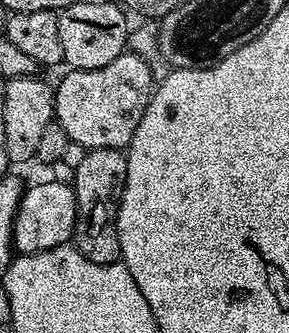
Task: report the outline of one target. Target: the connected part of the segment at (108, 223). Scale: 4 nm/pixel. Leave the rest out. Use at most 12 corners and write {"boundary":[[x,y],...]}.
{"boundary":[[87,150],[74,168],[73,244],[121,260],[115,219],[127,154]]}

